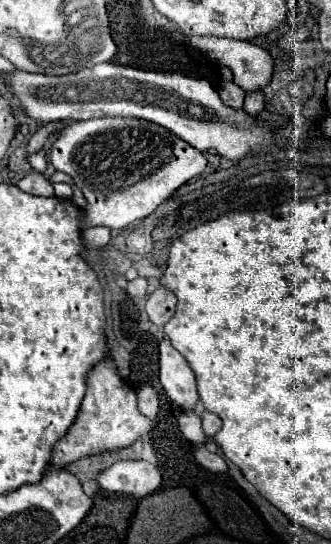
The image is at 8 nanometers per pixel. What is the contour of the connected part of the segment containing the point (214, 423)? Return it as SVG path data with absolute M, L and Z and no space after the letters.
M203 412L201 414L201 420L203 420L203 432L207 434L207 436L213 436L219 428L221 428L221 420L219 420L219 416L217 414L211 414L211 412Z

